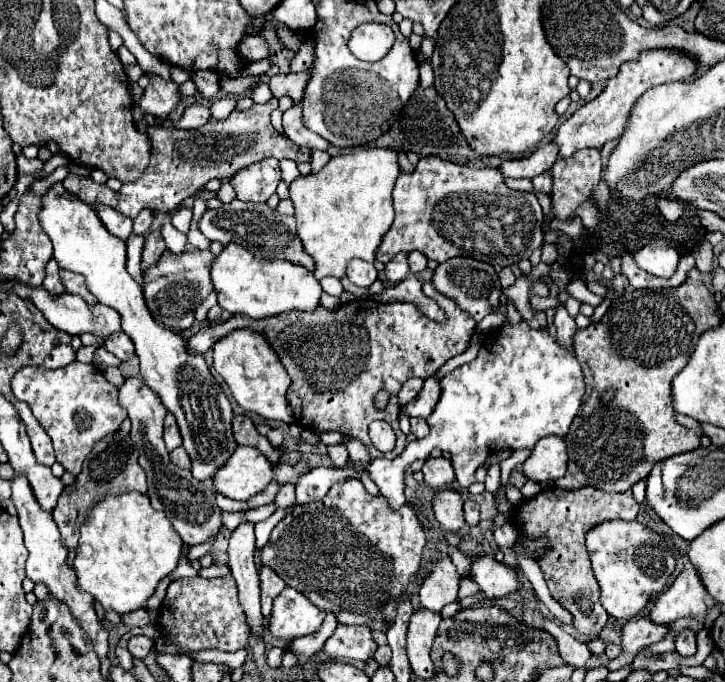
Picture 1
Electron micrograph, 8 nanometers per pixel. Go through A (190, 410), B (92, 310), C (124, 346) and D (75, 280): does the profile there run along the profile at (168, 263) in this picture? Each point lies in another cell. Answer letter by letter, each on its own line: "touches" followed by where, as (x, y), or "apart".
A: touches (153, 316)
B: apart
C: apart
D: apart

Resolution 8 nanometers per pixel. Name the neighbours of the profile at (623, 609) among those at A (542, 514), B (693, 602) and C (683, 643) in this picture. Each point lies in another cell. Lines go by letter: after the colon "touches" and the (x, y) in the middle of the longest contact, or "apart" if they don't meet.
A: touches (590, 559)
B: touches (660, 593)
C: apart

